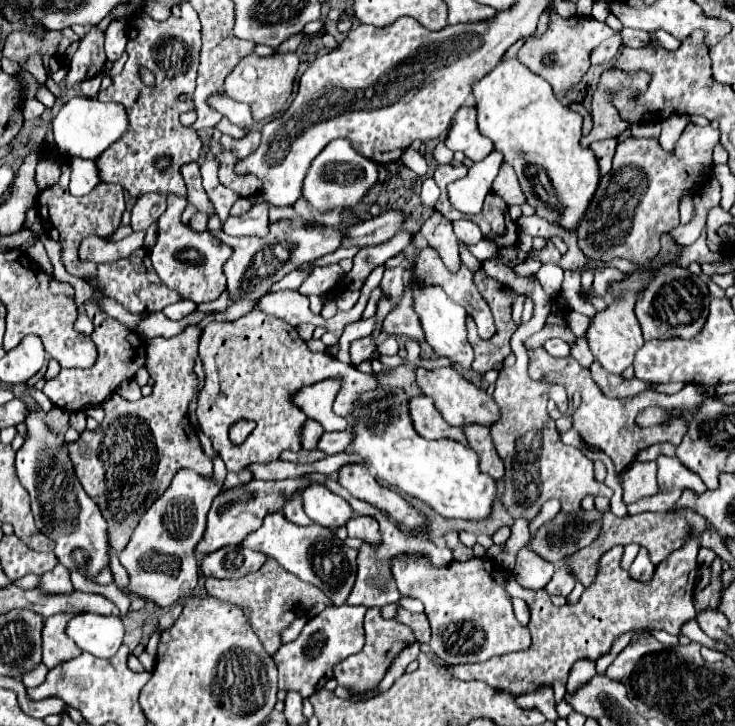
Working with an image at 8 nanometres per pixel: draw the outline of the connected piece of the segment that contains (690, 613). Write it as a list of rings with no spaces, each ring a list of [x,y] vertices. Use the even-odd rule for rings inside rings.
[[[674,509],[672,511],[678,517],[684,517],[690,525],[690,533],[684,539],[682,547],[672,551],[658,567],[654,569],[654,575],[650,581],[642,583],[630,577],[626,569],[622,569],[620,559],[624,553],[622,545],[616,545],[614,549],[606,551],[598,561],[598,573],[594,577],[594,583],[584,589],[582,597],[574,605],[562,605],[554,607],[550,597],[540,589],[526,589],[516,583],[512,571],[508,581],[508,593],[518,593],[520,599],[524,599],[532,611],[528,629],[532,635],[532,645],[526,651],[510,653],[492,657],[484,663],[472,663],[472,665],[454,665],[446,667],[454,677],[458,679],[478,679],[488,683],[490,687],[498,691],[506,691],[514,697],[534,693],[540,687],[552,687],[554,683],[566,683],[570,667],[580,659],[596,661],[602,655],[606,655],[612,649],[612,643],[634,629],[662,629],[670,635],[680,633],[680,625],[688,619],[696,617],[692,595],[698,583],[698,563],[696,555],[700,549],[700,537],[706,531],[706,521],[702,515],[694,513],[692,509]]]

